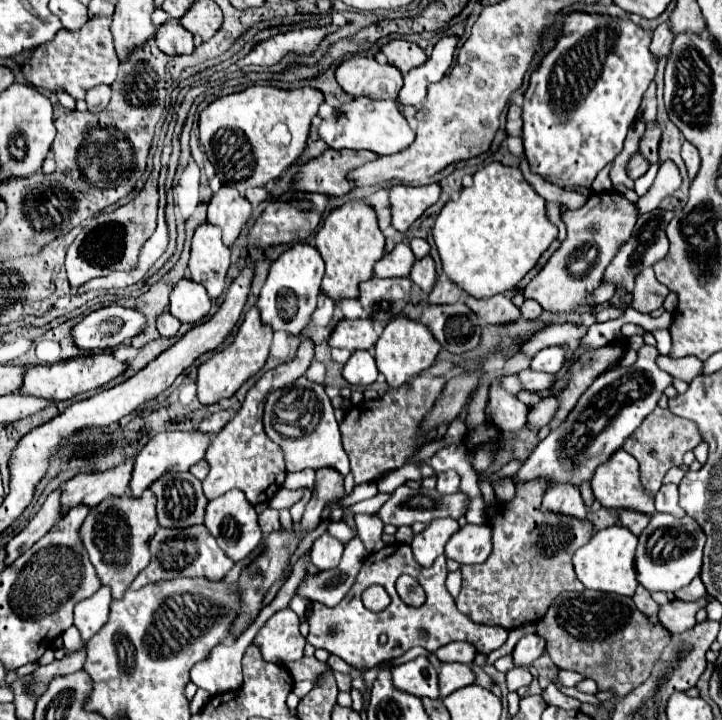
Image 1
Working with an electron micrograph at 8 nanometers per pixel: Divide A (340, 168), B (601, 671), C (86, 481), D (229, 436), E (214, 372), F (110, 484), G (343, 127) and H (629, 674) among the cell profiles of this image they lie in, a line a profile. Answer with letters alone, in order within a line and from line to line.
A
B H
C F
D
E
G

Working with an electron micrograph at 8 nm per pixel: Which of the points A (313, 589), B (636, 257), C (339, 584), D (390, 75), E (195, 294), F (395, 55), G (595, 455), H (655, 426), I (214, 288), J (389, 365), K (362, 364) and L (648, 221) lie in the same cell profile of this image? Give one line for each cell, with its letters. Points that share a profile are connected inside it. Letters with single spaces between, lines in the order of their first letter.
A C
B L
D
E
F
G
H
I
J
K

